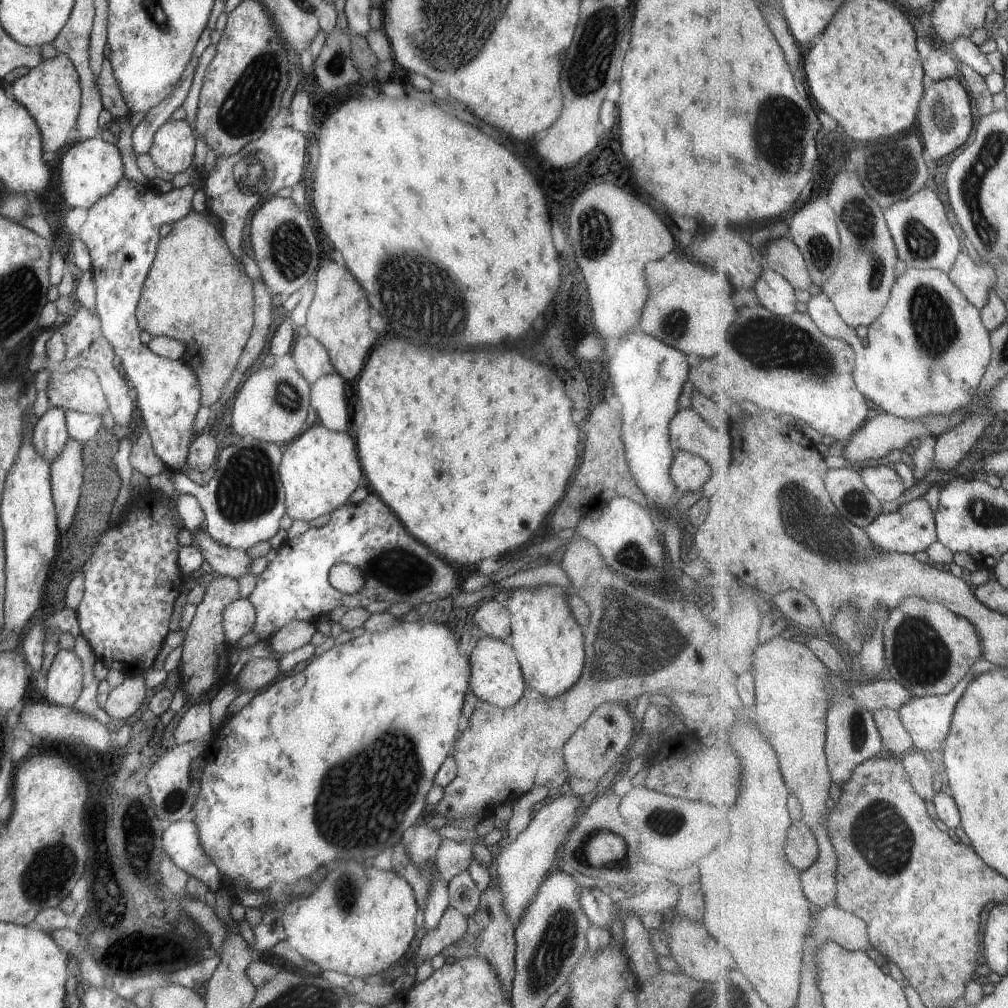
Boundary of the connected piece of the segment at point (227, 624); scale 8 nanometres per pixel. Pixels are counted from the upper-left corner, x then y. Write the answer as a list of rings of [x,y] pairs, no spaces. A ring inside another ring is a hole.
[[[248,598],[231,601],[222,610],[222,627],[226,642],[230,647],[236,646],[237,640],[252,631],[255,618],[254,606]]]

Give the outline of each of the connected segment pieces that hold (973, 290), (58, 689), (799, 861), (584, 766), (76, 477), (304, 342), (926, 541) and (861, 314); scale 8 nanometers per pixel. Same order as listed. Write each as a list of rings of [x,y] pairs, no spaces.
[[[966,252],[959,255],[947,276],[980,311],[987,306],[990,290],[996,288],[998,281],[991,263],[982,260],[982,265],[977,266]]]
[[[59,649],[46,672],[44,698],[71,707],[82,689],[82,666],[75,650]]]
[[[793,821],[788,830],[786,857],[800,871],[809,870],[820,857],[818,840],[803,821]]]
[[[607,701],[595,707],[587,720],[581,723],[561,749],[569,776],[599,780],[617,759],[622,758],[637,727],[624,704]]]
[[[69,437],[57,458],[50,464],[50,491],[56,512],[56,528],[61,536],[72,523],[81,494],[82,442]]]
[[[312,336],[297,337],[291,355],[296,369],[311,386],[320,376],[333,374],[333,368],[326,348]]]
[[[919,497],[910,500],[894,513],[881,513],[865,530],[869,538],[886,553],[903,552],[910,555],[925,552],[927,548],[937,542],[937,530],[934,529],[933,518],[935,512],[931,510],[929,502]]]
[[[841,170],[833,180],[827,200],[835,210],[842,238],[842,257],[834,276],[824,284],[822,290],[828,294],[848,326],[859,328],[865,325],[871,328],[891,300],[897,281],[895,266],[899,259],[898,248],[883,208],[867,192],[856,172]]]

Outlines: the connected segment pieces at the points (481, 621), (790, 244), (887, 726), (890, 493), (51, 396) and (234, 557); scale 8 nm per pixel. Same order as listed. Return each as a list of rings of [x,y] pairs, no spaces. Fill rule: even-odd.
[[[483,602],[473,614],[473,620],[487,637],[506,640],[510,633],[510,614],[504,603]]]
[[[791,238],[772,240],[763,248],[762,254],[765,258],[766,268],[782,274],[795,289],[807,291],[809,286],[814,284],[802,252]]]
[[[882,708],[874,713],[874,719],[878,726],[878,731],[882,736],[886,754],[902,754],[911,752],[915,749],[912,734],[905,728],[899,711]]]
[[[877,465],[861,469],[859,472],[871,492],[881,502],[895,502],[906,492],[903,480],[894,468]]]
[[[73,370],[67,374],[50,372],[46,394],[48,407],[102,416],[108,410],[97,376],[91,370]]]
[[[200,531],[191,533],[194,545],[196,542],[205,562],[221,577],[231,577],[237,580],[249,573],[249,564],[253,560],[241,549],[232,549],[217,544],[207,533]]]

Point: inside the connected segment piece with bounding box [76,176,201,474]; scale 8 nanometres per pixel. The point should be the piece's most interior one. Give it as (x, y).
(120, 230)

